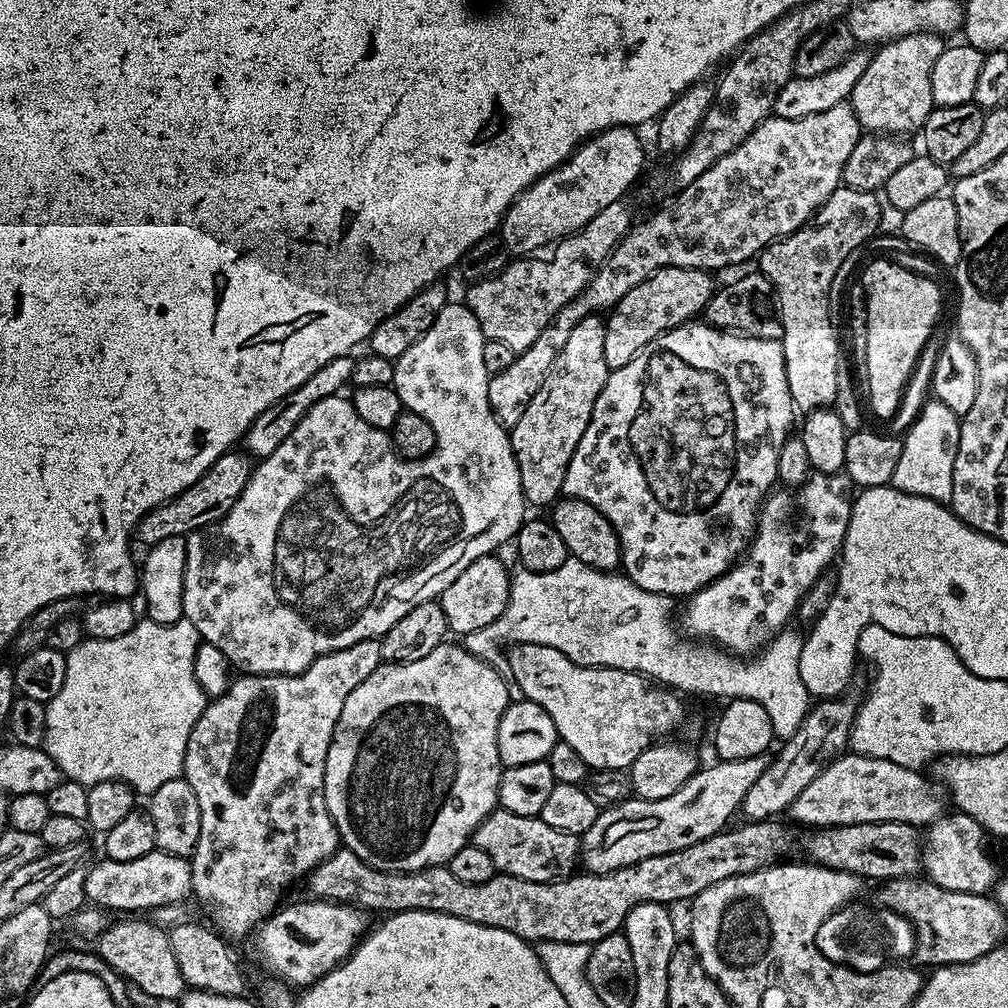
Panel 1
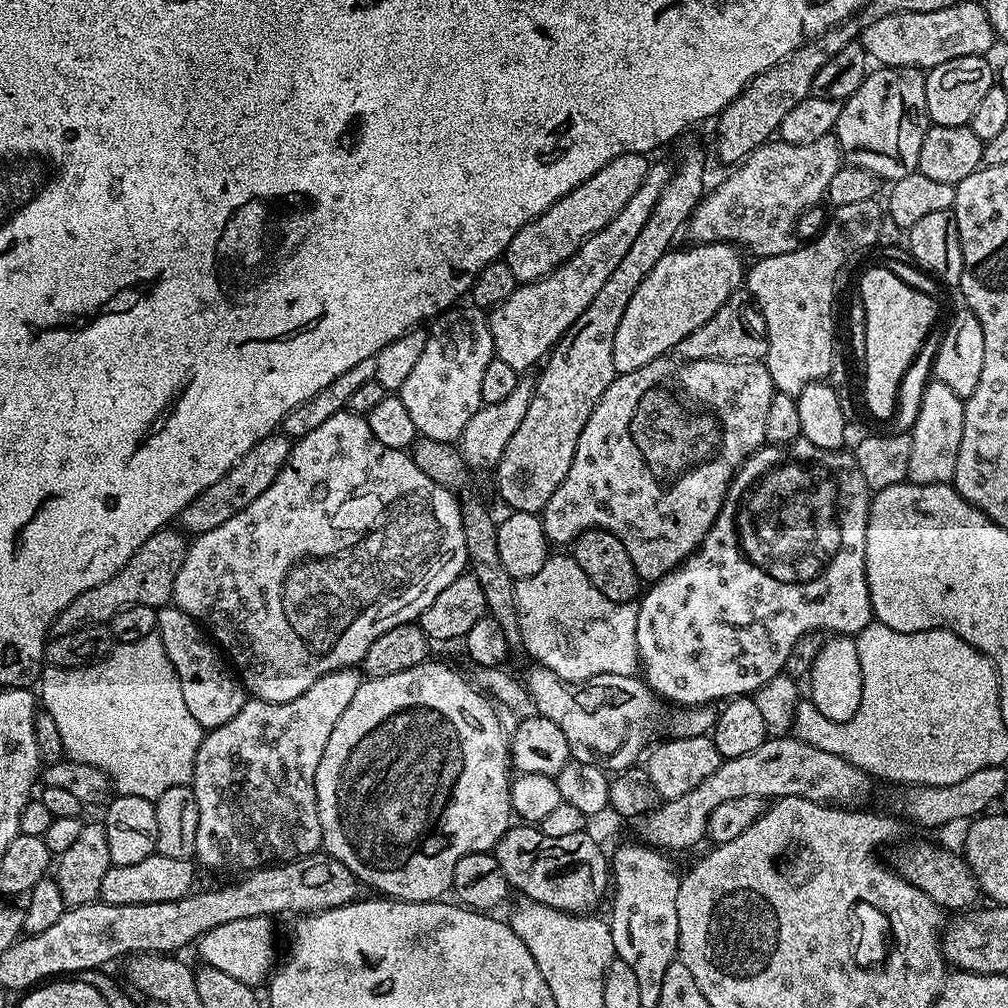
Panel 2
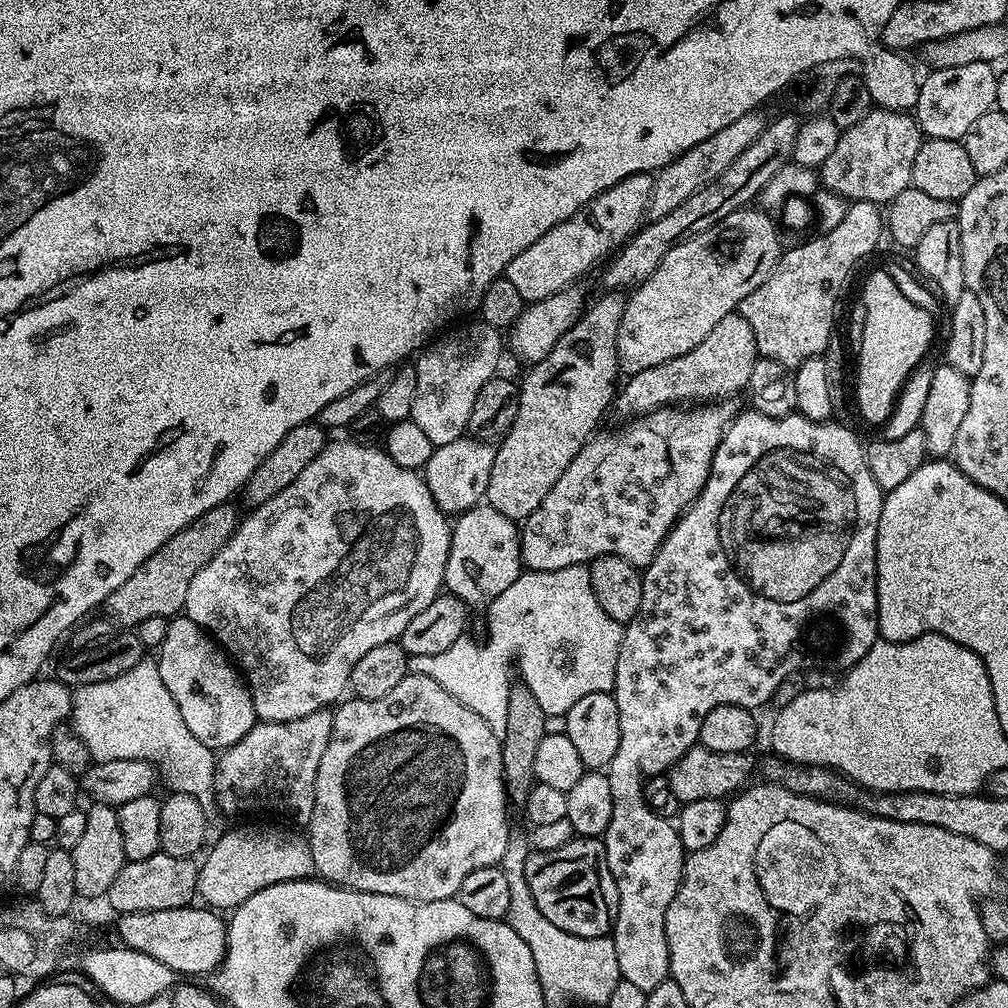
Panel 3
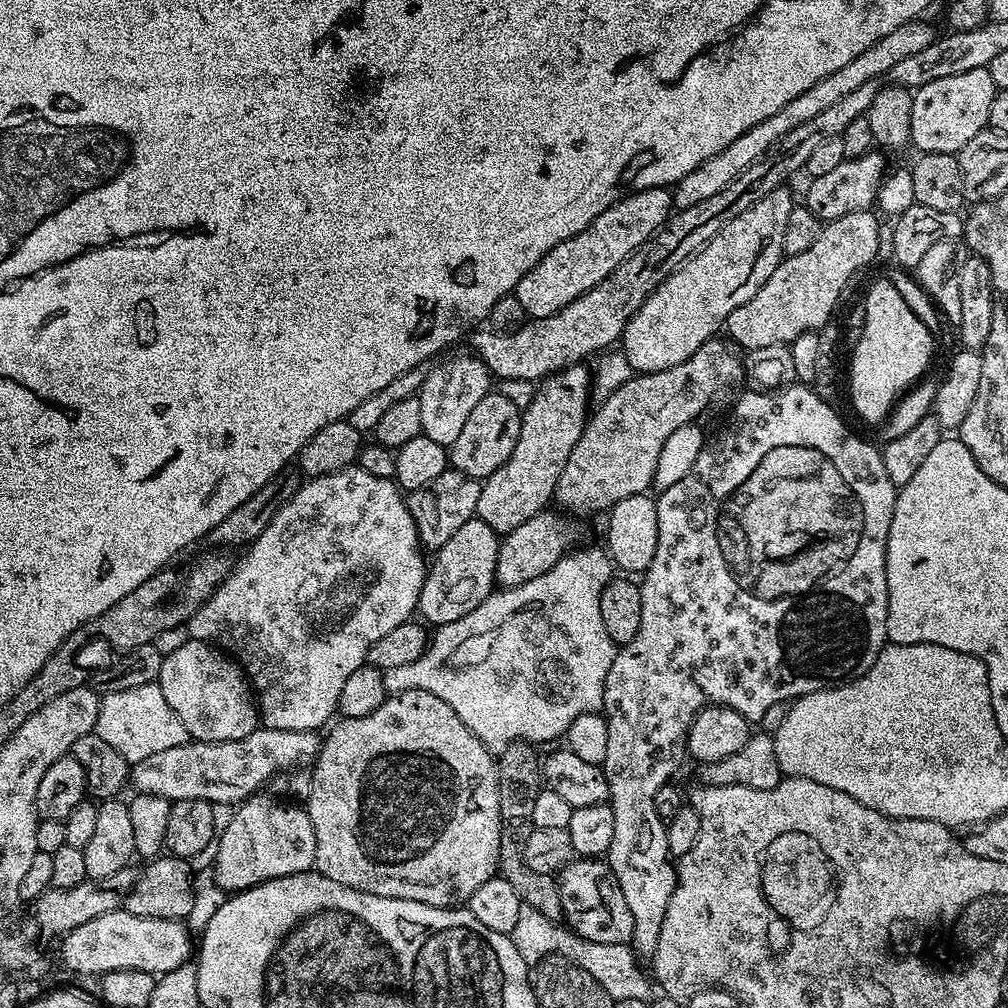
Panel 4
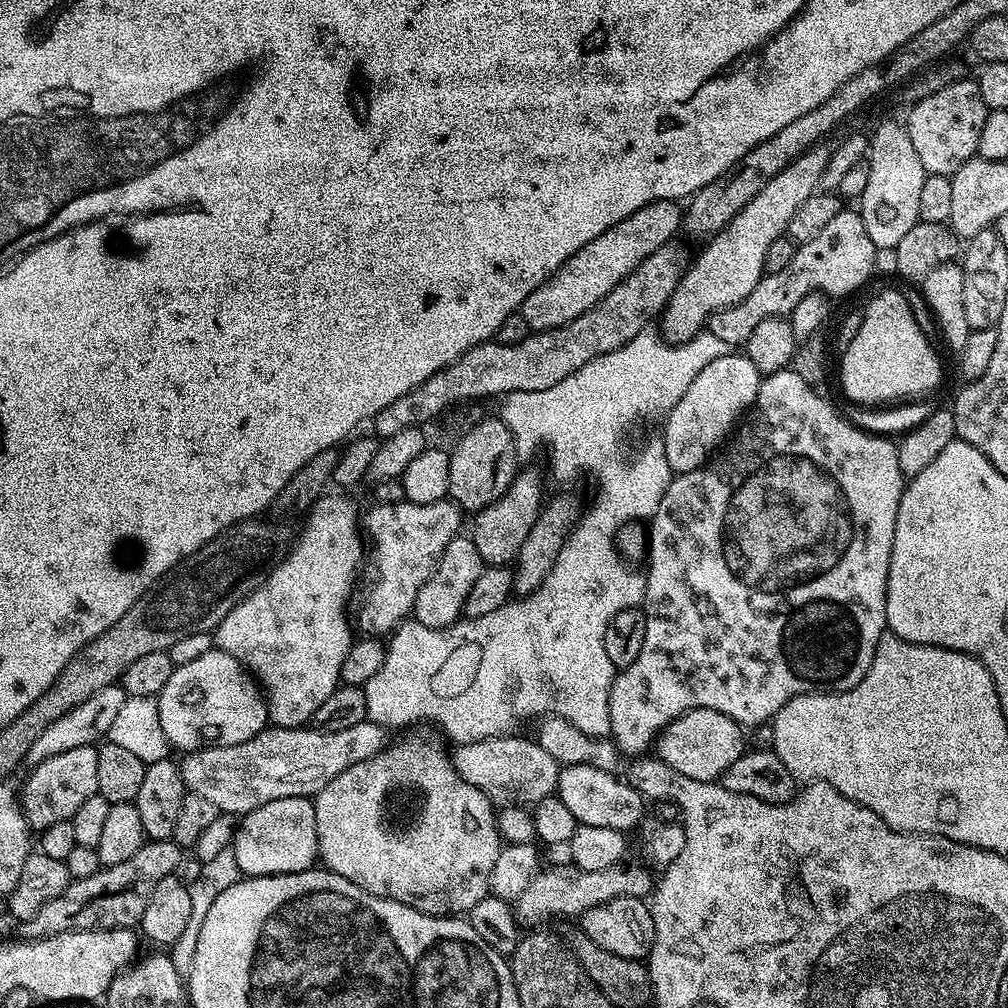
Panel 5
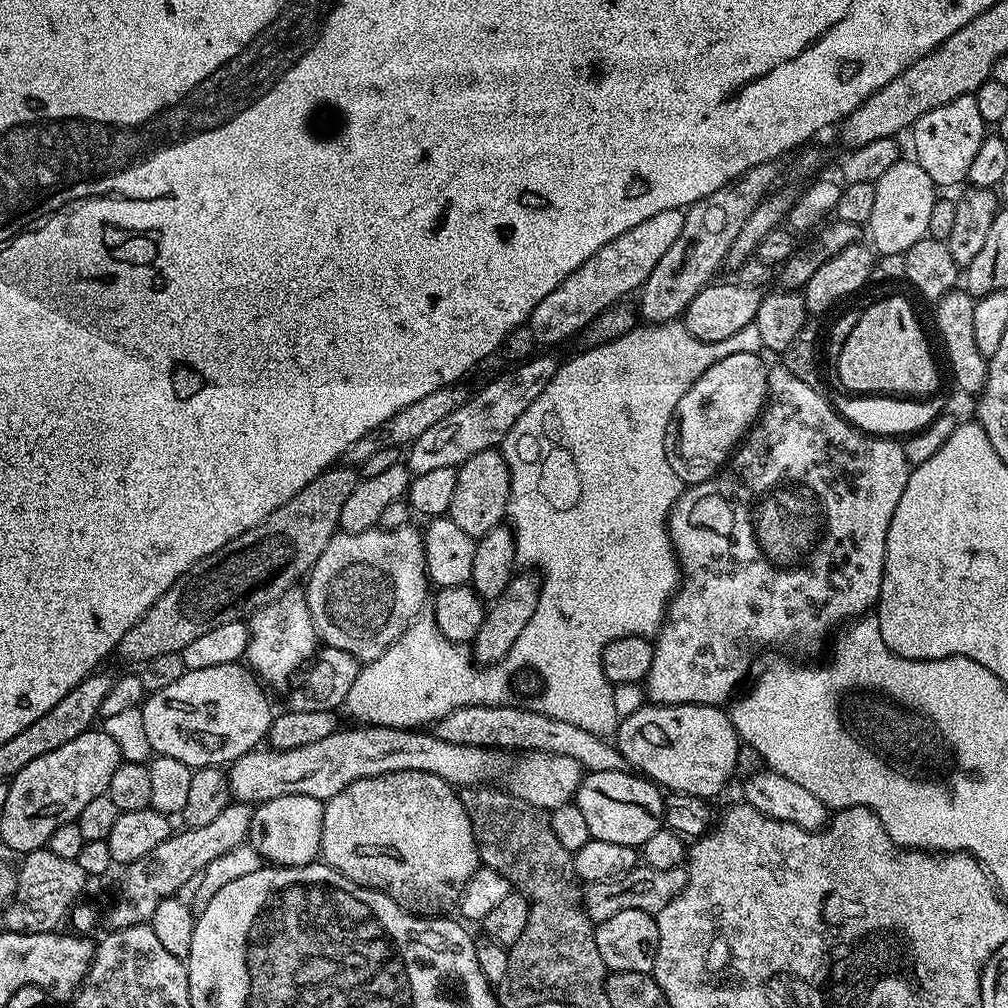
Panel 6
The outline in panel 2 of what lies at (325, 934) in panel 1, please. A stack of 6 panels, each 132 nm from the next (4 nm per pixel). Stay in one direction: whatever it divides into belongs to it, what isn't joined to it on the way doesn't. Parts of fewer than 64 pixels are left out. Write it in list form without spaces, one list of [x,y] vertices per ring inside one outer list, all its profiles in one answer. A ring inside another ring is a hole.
[[[259,916],[238,918],[238,922],[225,922],[222,926],[214,926],[214,930],[205,933],[198,941],[200,956],[204,959],[201,961],[207,967],[230,974],[230,978],[238,978],[238,982],[253,986],[263,985],[271,977],[277,963],[276,936],[272,933],[272,924],[269,917]]]

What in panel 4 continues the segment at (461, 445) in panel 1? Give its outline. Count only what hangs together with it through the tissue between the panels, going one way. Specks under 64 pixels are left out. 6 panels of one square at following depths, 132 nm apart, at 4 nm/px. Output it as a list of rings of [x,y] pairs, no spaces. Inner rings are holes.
[[[475,355],[456,356],[445,364],[428,368],[428,377],[422,382],[420,405],[422,406],[422,436],[423,439],[433,440],[441,446],[450,446],[454,438],[458,438],[466,418],[474,411],[474,406],[482,402],[482,398],[490,390],[490,373],[488,367]],[[359,466],[343,468],[325,476],[313,476],[305,479],[298,491],[276,511],[266,530],[258,534],[253,544],[247,545],[244,554],[237,564],[235,561],[228,576],[217,586],[215,594],[188,619],[188,635],[193,640],[207,640],[213,646],[219,646],[243,668],[251,683],[263,727],[287,732],[310,732],[320,730],[320,727],[323,729],[333,719],[331,716],[337,715],[346,678],[350,678],[354,670],[365,667],[370,646],[374,646],[378,638],[390,634],[394,626],[409,623],[420,603],[426,575],[426,552],[420,542],[420,532],[416,529],[416,523],[408,509],[408,501],[402,495],[395,479],[376,477]]]

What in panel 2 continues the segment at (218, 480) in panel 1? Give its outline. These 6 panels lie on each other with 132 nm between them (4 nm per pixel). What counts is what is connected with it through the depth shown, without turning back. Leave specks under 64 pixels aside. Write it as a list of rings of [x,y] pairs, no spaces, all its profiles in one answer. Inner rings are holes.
[[[273,434],[259,440],[229,472],[214,482],[214,486],[202,490],[194,502],[185,506],[178,517],[179,527],[185,533],[198,537],[203,532],[222,526],[222,522],[234,518],[234,514],[246,510],[246,506],[250,506],[250,502],[259,498],[270,487],[270,482],[278,478],[282,466],[286,466],[288,456],[292,453],[292,445],[293,441],[283,434]]]

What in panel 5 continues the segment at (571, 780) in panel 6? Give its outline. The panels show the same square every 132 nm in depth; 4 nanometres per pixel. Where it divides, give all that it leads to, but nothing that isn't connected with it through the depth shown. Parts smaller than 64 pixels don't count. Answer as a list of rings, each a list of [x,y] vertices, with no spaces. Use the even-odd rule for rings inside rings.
[[[366,719],[358,722],[358,726],[350,726],[350,730],[334,730],[321,732],[315,726],[303,728],[278,728],[268,726],[256,737],[249,741],[239,742],[238,745],[216,746],[203,748],[200,752],[189,752],[179,761],[180,773],[184,779],[185,789],[194,794],[202,794],[202,798],[214,802],[214,806],[221,813],[233,812],[236,818],[243,817],[245,812],[258,810],[258,806],[266,806],[266,802],[274,802],[278,798],[291,796],[315,797],[322,791],[342,770],[352,764],[369,760],[383,752],[389,743],[389,733],[381,724],[373,724]],[[505,734],[503,736],[491,736],[485,740],[470,742],[469,744],[457,744],[450,752],[452,764],[463,780],[470,782],[470,786],[474,786],[491,796],[493,801],[507,802],[512,806],[535,806],[542,798],[555,793],[562,766],[554,758],[550,758],[550,754],[546,754],[546,750],[542,750],[542,746],[537,744],[535,739],[528,737],[527,740],[526,737],[520,735]]]

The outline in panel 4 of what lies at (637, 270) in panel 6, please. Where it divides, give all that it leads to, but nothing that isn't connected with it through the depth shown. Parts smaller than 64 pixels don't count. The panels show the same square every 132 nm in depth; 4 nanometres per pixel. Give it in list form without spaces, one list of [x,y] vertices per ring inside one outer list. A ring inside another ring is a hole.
[[[647,188],[641,192],[629,192],[627,196],[615,200],[586,230],[574,234],[574,238],[566,238],[566,242],[558,242],[518,282],[514,295],[522,302],[525,317],[537,320],[550,314],[558,314],[562,306],[570,306],[574,298],[586,294],[602,278],[614,274],[616,267],[638,246],[642,246],[653,234],[659,232],[668,222],[674,211],[672,194],[668,188]]]

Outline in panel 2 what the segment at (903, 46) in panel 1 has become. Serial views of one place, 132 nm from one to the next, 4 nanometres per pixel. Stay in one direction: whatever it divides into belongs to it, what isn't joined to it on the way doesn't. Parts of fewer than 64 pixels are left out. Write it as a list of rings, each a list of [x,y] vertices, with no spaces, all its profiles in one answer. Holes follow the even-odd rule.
[[[880,66],[869,71],[862,86],[858,86],[858,90],[854,90],[854,94],[850,94],[850,98],[841,103],[834,135],[851,167],[866,170],[871,176],[885,182],[901,180],[919,169],[922,138],[926,138],[930,127],[924,78],[925,73],[918,68]]]

